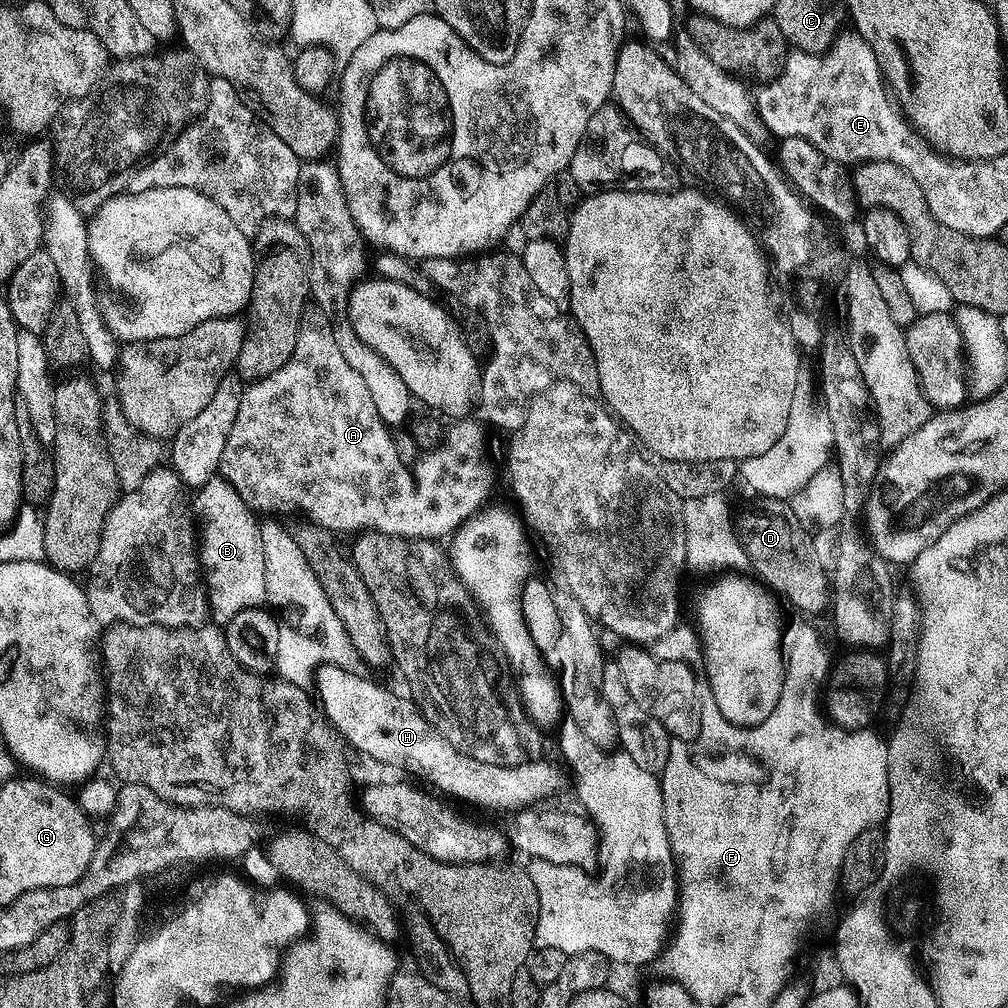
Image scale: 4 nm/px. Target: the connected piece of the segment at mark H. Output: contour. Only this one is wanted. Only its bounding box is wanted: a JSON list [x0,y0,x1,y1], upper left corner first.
[314,664,565,814]

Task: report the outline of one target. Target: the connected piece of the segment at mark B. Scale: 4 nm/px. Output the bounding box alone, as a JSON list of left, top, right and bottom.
[190,478,268,626]

